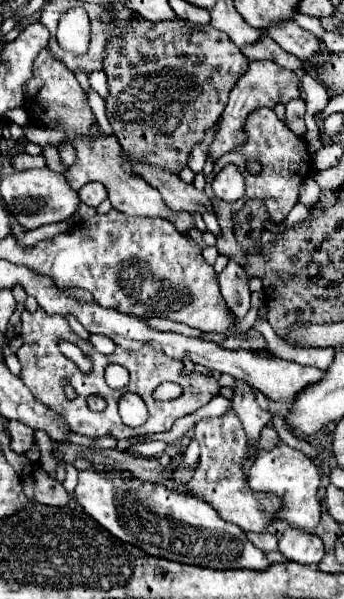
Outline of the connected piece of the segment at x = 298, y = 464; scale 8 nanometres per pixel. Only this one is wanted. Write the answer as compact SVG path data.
M279 443L271 451L259 451L251 469L249 469L249 487L253 491L267 491L267 493L277 493L283 501L285 507L281 513L277 513L279 521L287 521L295 527L301 529L313 529L321 521L321 499L319 495L319 485L321 485L321 473L317 465L301 451L287 447Z

